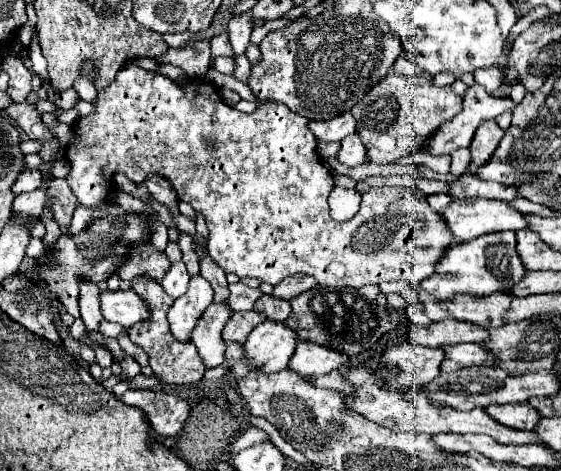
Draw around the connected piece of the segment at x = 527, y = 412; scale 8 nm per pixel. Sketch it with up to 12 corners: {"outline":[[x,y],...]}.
{"outline":[[528,404],[484,410],[502,426],[532,430],[540,414]]}

